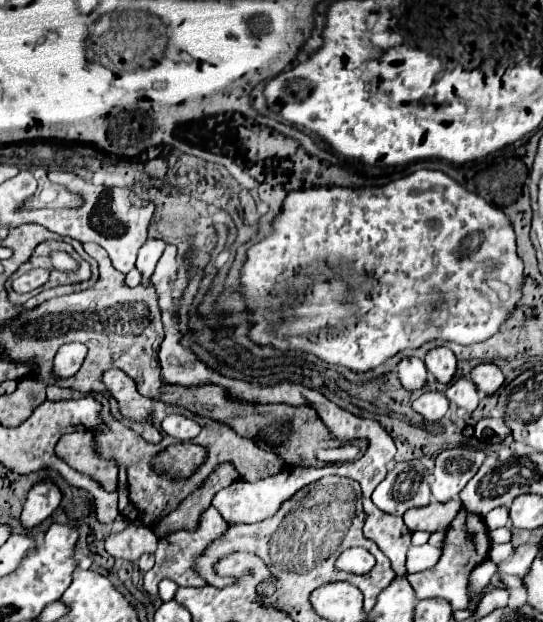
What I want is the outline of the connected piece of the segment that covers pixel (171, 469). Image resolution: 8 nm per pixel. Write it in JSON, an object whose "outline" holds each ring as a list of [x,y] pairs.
{"outline":[[[178,443],[154,457],[152,465],[155,471],[166,471],[176,478],[186,478],[194,474],[207,455],[202,447],[194,447],[190,443]]]}

